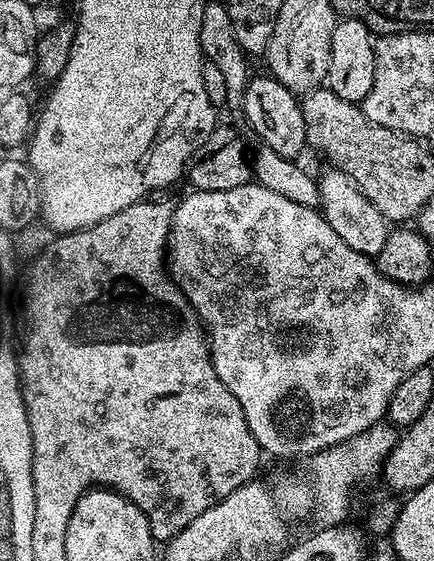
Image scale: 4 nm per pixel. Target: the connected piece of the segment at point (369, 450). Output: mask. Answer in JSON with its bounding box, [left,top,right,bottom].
[310,423,398,523]

